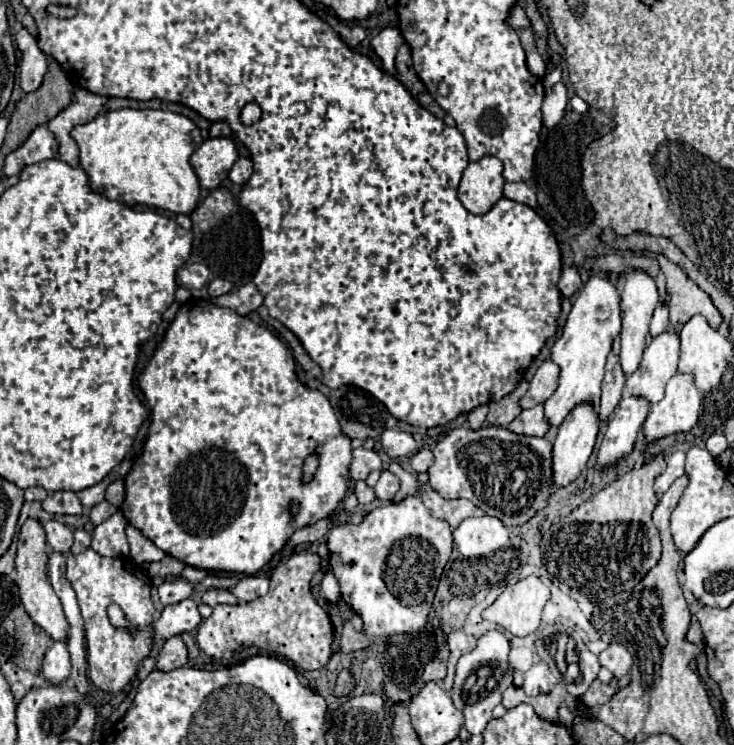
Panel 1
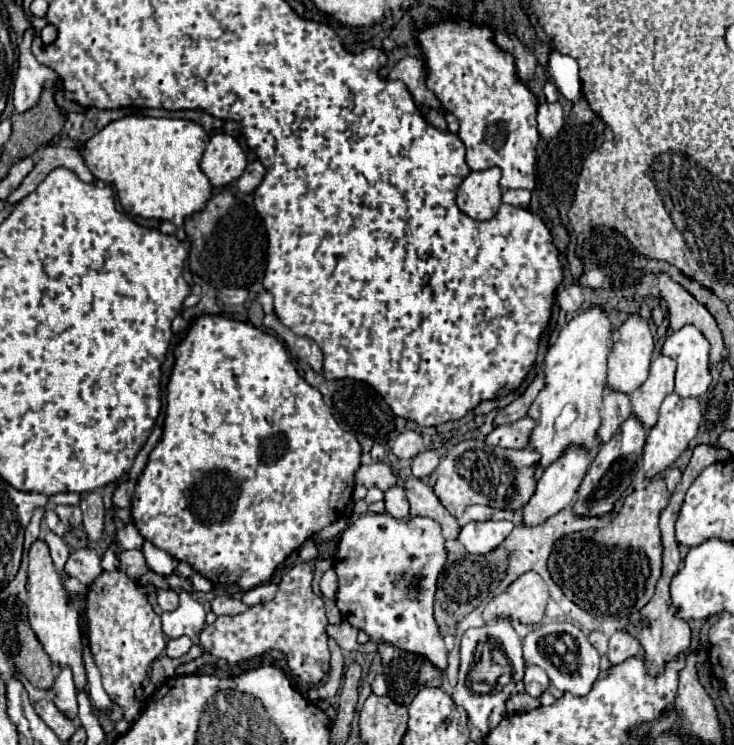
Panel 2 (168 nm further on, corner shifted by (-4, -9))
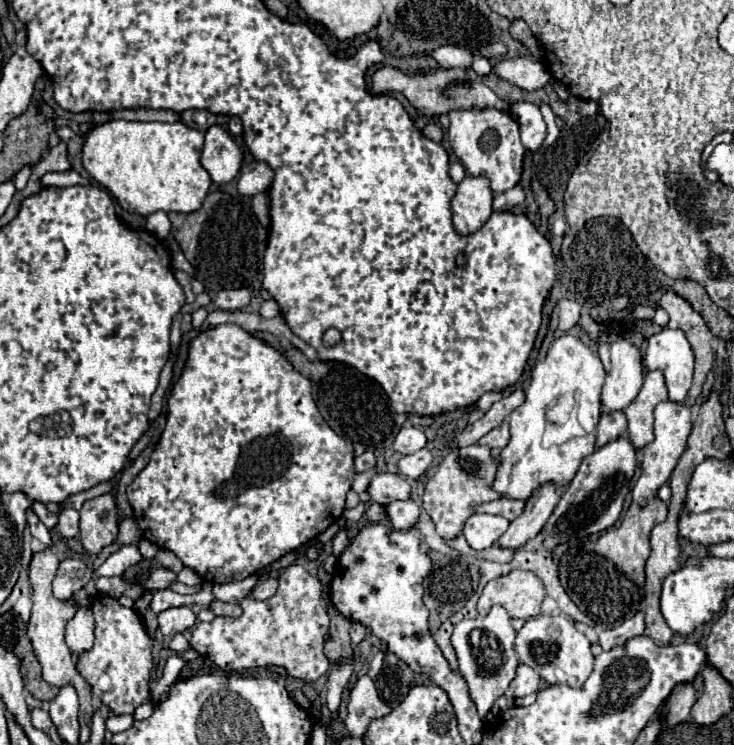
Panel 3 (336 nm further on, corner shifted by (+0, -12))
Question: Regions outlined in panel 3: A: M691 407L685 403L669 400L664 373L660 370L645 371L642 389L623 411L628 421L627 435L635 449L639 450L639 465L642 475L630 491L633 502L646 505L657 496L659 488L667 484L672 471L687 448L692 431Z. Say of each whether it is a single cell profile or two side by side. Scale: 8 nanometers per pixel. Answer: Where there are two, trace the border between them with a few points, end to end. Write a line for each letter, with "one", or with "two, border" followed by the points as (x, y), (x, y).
A: two, border (668, 400), (659, 402), (654, 407), (653, 437), (639, 451)

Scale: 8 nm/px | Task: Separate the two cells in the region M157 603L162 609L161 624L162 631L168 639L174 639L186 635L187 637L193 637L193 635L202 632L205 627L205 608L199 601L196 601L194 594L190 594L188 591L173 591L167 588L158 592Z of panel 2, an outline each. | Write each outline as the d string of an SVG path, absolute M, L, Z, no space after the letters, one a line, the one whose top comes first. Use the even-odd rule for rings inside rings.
M167 588L158 592L157 603L162 612L175 611L179 606L179 591Z
M179 590L179 606L175 611L166 611L161 614L162 631L168 639L174 639L186 635L193 637L193 635L202 632L205 627L205 608L199 601L196 601L194 594L188 591Z

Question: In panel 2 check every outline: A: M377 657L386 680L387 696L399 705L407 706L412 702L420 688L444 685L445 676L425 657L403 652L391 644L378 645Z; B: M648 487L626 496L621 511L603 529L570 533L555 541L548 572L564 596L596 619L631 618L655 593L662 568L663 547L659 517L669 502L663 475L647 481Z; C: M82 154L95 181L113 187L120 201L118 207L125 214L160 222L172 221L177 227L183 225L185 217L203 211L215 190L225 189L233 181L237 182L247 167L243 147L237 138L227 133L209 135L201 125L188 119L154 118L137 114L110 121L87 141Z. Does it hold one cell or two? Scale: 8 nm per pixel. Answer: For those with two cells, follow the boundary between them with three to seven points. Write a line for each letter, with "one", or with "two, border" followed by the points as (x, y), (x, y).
A: one
B: one
C: two, border (211, 135), (199, 160), (199, 168), (215, 189)

